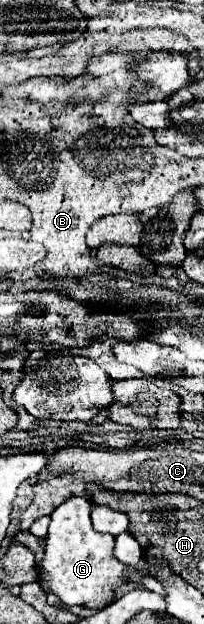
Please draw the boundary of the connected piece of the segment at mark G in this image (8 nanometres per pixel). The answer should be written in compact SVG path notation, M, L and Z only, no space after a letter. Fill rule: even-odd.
M71 496L51 512L45 556L41 570L47 574L47 586L55 592L65 606L87 606L101 608L119 600L127 590L143 586L141 582L129 580L123 564L115 558L115 538L111 534L99 534L91 526L91 502L81 496Z

